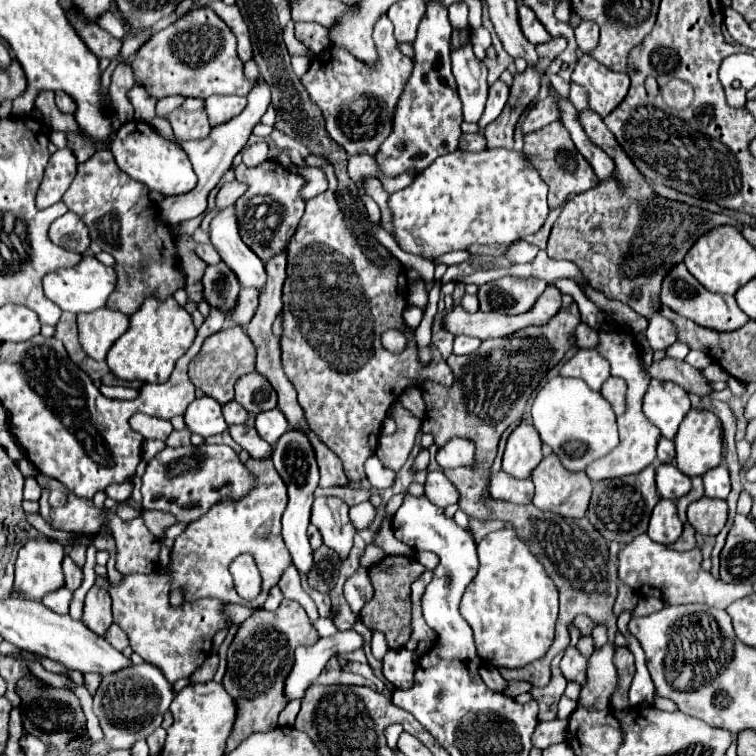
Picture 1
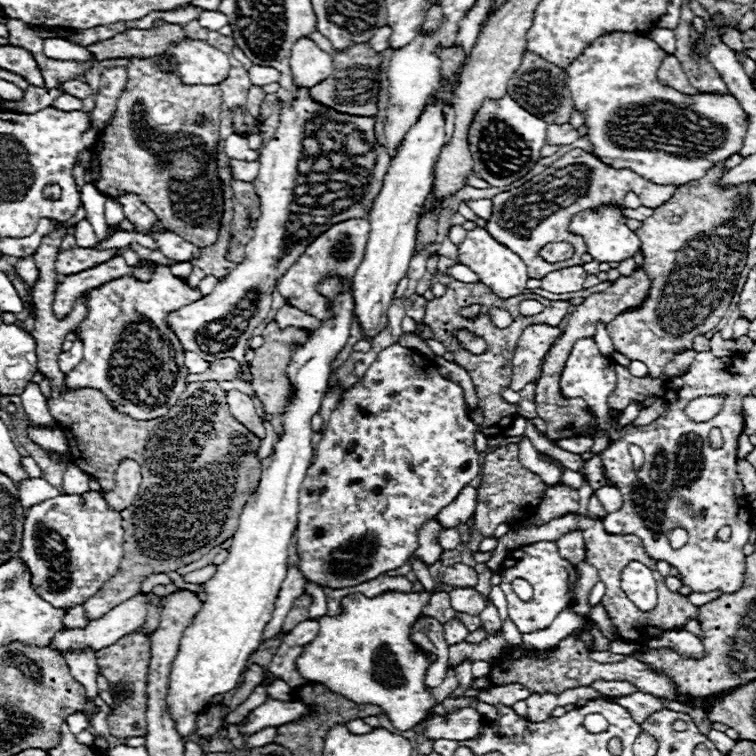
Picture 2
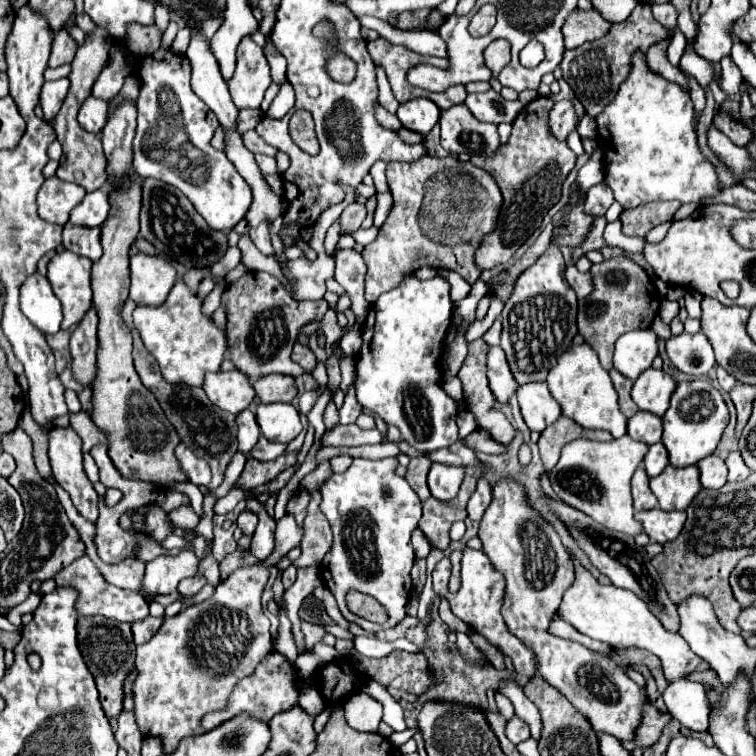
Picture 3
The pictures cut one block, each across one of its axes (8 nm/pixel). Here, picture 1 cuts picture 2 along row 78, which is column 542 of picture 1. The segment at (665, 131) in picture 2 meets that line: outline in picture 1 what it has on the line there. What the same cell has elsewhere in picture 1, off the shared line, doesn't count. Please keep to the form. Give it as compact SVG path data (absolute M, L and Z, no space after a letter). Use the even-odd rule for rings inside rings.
M498 530L488 534L478 544L478 556L480 556L480 568L476 578L470 582L470 586L462 596L460 614L470 624L478 656L482 656L484 662L496 668L524 668L526 664L532 664L534 660L542 658L554 642L554 624L558 616L558 590L544 572L542 564L526 548L526 544L522 544L518 536L514 536L514 530Z

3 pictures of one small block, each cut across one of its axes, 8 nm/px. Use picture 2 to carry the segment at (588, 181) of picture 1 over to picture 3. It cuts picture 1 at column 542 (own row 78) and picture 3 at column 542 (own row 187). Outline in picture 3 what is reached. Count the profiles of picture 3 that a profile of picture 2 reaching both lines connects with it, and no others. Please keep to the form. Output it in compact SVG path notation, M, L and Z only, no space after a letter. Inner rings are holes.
M538 96L530 104L526 104L524 110L512 122L512 136L506 146L502 146L492 156L470 158L474 166L486 170L496 180L504 196L498 224L492 232L484 236L476 252L476 266L480 270L490 270L498 264L506 264L514 256L514 252L524 244L524 240L542 224L546 212L560 200L562 182L574 168L576 156L566 142L554 140L554 136L550 136L550 128L546 128L546 120L552 106L552 98Z

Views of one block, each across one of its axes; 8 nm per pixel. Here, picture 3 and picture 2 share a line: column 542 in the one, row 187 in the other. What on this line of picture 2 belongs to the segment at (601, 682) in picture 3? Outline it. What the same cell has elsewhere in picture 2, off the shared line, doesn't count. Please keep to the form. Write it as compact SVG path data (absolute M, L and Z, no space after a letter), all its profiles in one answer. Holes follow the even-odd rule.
M576 148L576 150L570 150L568 154L564 154L550 168L546 168L542 174L538 174L524 186L494 196L492 202L498 208L492 210L492 218L488 220L488 230L500 244L508 246L508 250L514 250L514 254L520 254L520 258L524 258L530 278L542 278L548 272L582 264L580 258L586 252L586 246L584 246L582 238L568 234L568 222L570 222L572 214L576 214L580 210L588 210L588 208L596 210L596 206L608 204L610 200L616 200L622 206L622 198L630 190L638 194L638 198L642 200L642 206L658 208L676 194L678 186L656 184L652 180L638 176L636 172L632 172L628 168L612 168L612 166L604 164L592 152ZM550 242L572 244L574 256L568 260L552 262L552 264L540 260L538 250Z

